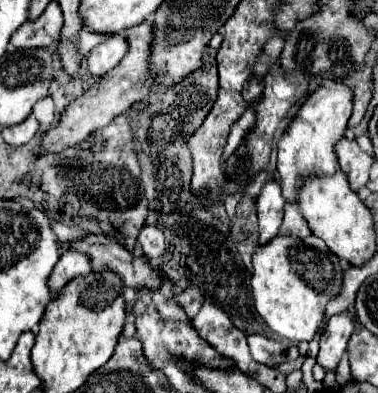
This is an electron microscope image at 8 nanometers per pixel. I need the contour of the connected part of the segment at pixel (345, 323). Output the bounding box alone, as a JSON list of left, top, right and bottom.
[317,310,355,370]

